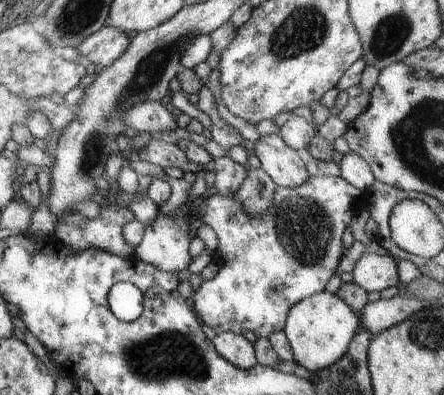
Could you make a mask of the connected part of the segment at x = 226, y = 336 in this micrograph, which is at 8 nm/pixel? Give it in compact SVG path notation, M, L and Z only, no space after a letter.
M230 331L217 333L212 344L215 351L234 366L250 370L258 364L254 344L251 344L243 335L234 334Z

